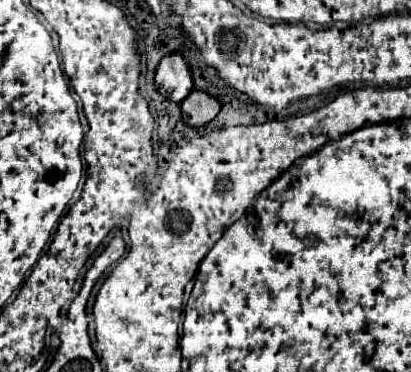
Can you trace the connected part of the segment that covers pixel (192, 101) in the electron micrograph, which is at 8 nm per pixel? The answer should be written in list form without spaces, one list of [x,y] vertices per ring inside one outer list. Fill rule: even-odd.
[[[193,89],[187,95],[187,99],[183,99],[183,103],[181,103],[183,123],[187,123],[191,127],[201,127],[201,125],[209,123],[211,119],[215,119],[219,109],[221,109],[221,103],[215,97]]]

